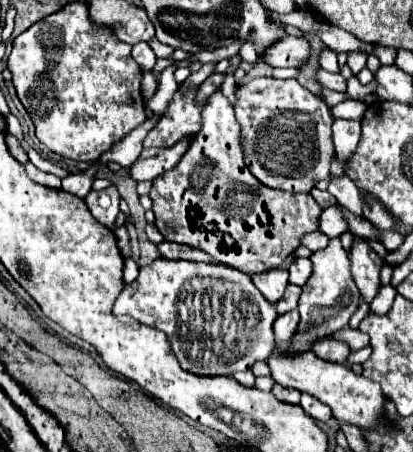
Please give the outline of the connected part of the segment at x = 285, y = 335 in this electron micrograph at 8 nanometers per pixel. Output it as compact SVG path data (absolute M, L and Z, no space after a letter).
M289 311L285 315L279 315L273 323L273 331L275 331L275 341L281 347L287 347L291 343L291 337L295 337L295 327L299 323L299 313L297 311Z

